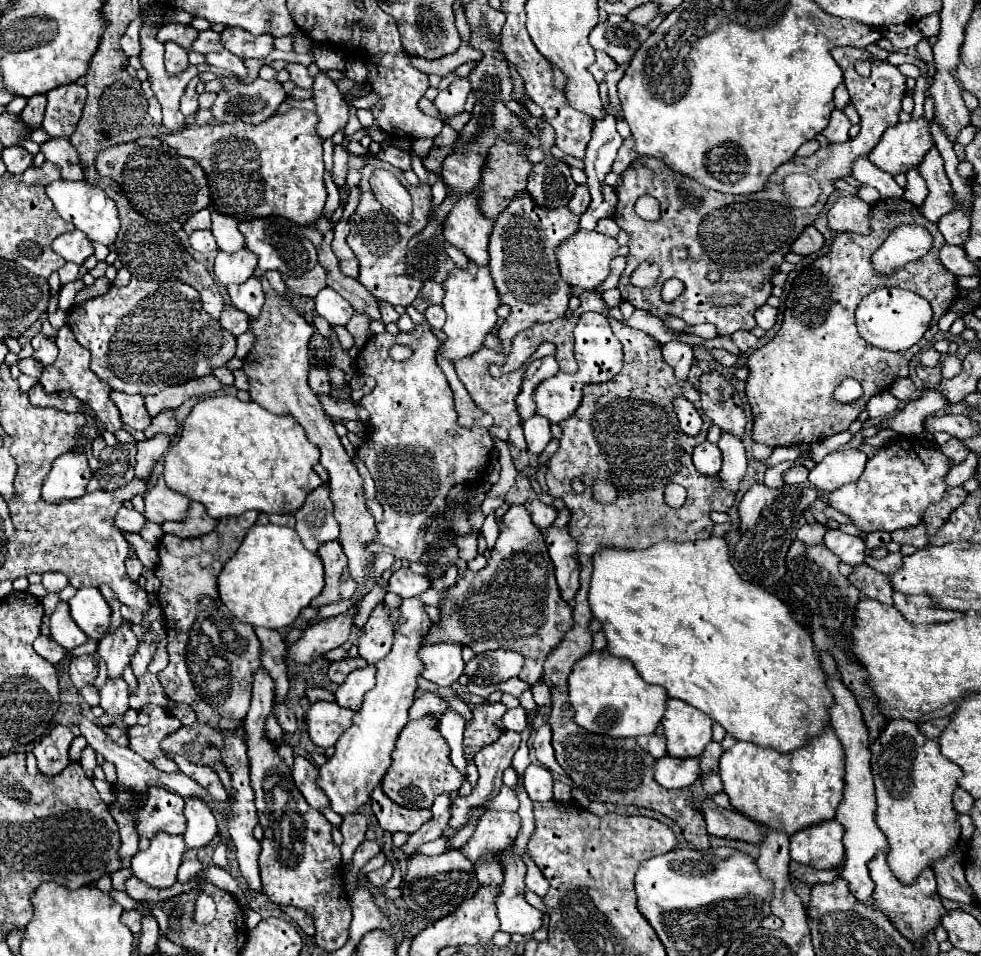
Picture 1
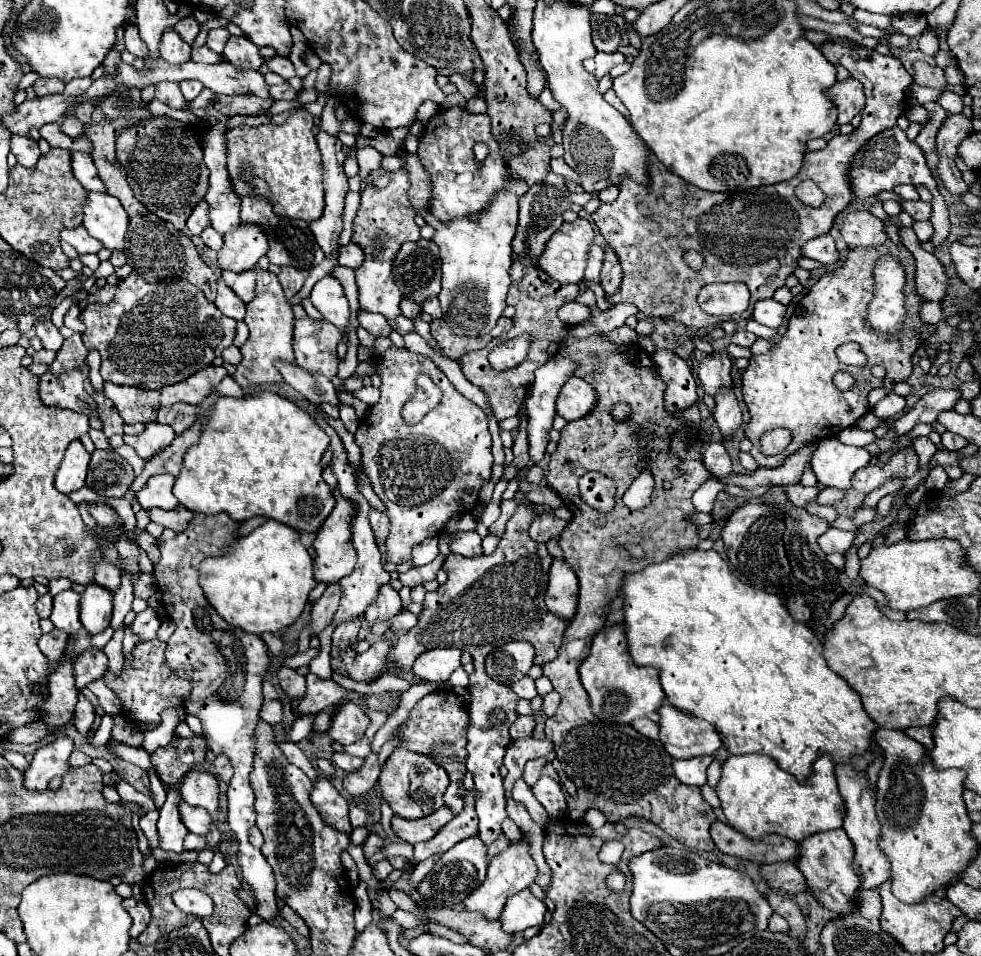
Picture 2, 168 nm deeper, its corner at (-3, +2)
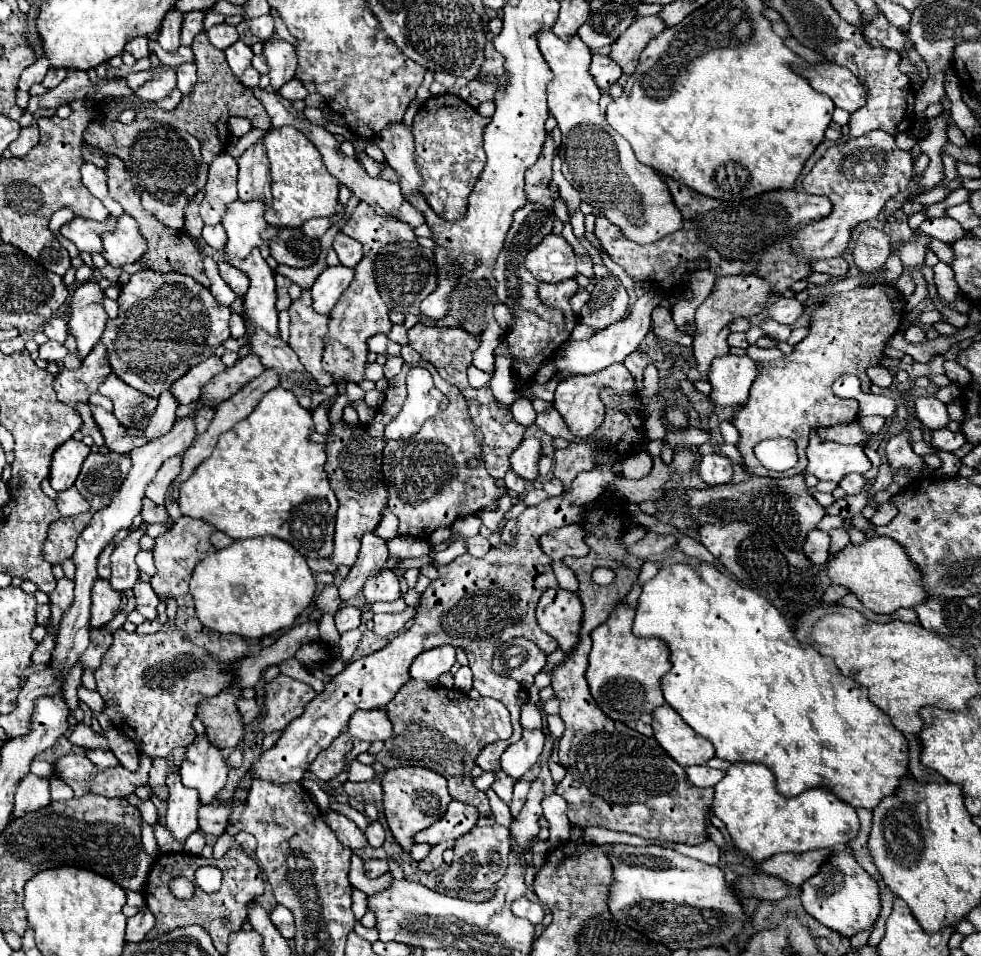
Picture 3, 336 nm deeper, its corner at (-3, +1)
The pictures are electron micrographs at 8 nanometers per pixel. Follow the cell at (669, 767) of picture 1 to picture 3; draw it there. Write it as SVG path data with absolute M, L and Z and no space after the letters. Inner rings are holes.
M697 765L697 767L687 767L685 769L689 781L697 787L713 787L715 783L719 783L723 779L723 771L719 769L711 769L707 765Z

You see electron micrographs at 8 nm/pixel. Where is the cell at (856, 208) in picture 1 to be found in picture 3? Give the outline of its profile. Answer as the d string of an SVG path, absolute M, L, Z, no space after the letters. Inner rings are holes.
M865 227L861 229L853 245L853 261L865 273L875 273L883 269L887 257L891 255L891 237L883 229Z

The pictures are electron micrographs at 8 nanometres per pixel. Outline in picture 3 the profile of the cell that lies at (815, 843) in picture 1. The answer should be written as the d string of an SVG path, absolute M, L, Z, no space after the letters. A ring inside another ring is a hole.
M847 845L835 847L819 871L801 885L801 901L809 915L845 937L853 937L857 931L873 925L881 911L877 883L857 863L853 849Z

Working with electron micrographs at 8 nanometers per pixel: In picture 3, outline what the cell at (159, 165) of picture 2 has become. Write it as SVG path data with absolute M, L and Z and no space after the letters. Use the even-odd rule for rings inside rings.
M199 33L191 45L193 53L195 53L195 63L197 63L197 77L201 81L197 81L195 89L191 91L191 95L183 97L183 101L179 103L179 107L175 111L163 111L161 109L161 119L159 113L155 113L155 109L146 109L144 107L133 108L137 112L137 117L133 123L123 125L119 123L118 116L122 112L122 107L115 105L115 101L111 103L97 103L94 108L100 113L99 120L93 120L89 123L89 127L85 129L85 143L99 147L105 153L115 153L119 155L127 169L137 177L137 193L141 197L143 207L155 215L163 225L171 227L171 229L183 229L183 221L185 221L185 207L189 205L191 197L205 187L207 181L207 171L209 171L209 163L213 161L213 157L217 157L225 147L227 147L227 119L231 115L237 117L247 117L251 119L253 127L261 127L261 129L271 129L271 119L265 111L265 107L261 105L261 101L253 95L251 89L247 89L241 81L235 79L235 75L231 73L227 61L225 61L225 53L215 49L205 33Z

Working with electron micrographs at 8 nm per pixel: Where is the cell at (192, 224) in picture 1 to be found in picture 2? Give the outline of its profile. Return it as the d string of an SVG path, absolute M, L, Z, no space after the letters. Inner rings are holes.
M201 200L201 202L193 208L193 214L191 214L189 220L187 220L187 228L189 228L191 234L199 236L199 234L209 226L207 210L209 210L209 208L207 208L207 202L205 202L205 200Z

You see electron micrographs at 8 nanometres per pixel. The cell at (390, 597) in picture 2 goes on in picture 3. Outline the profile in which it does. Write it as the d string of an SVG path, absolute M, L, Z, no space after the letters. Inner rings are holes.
M385 569L385 571L377 573L375 577L371 577L363 587L363 595L369 605L379 603L379 601L399 599L399 581L397 581L395 573L391 569Z

